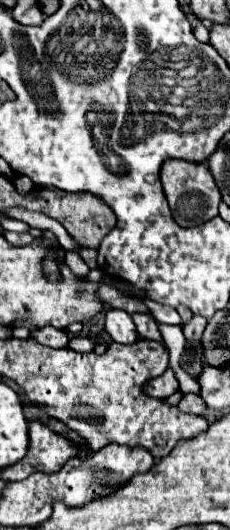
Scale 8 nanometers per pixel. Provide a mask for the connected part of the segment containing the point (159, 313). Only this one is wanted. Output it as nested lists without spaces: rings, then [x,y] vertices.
[[[148,298],[142,299],[142,302],[147,305],[151,315],[154,317],[157,324],[181,324],[181,318],[174,308],[167,305],[158,304]]]

